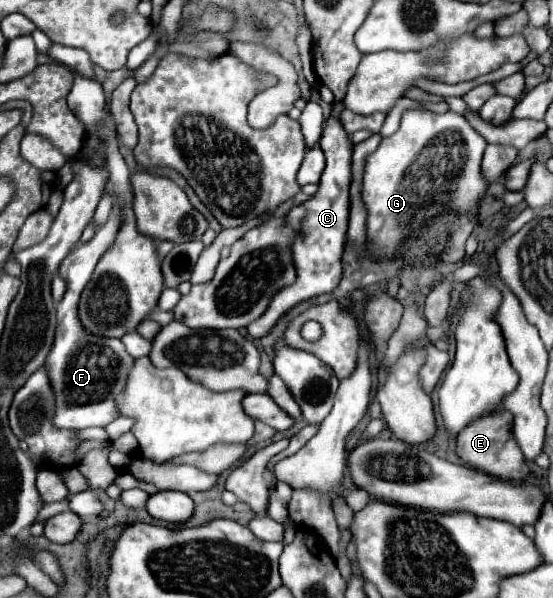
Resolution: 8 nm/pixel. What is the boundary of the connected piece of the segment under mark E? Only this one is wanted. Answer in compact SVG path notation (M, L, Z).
M502 409L498 413L488 413L482 417L476 417L472 423L468 423L460 433L458 433L458 457L462 461L466 461L468 465L486 471L488 475L500 477L500 479L508 479L508 481L520 481L528 475L528 465L522 459L522 451L518 451L518 445L514 443L510 425L512 423L512 415L510 411Z

